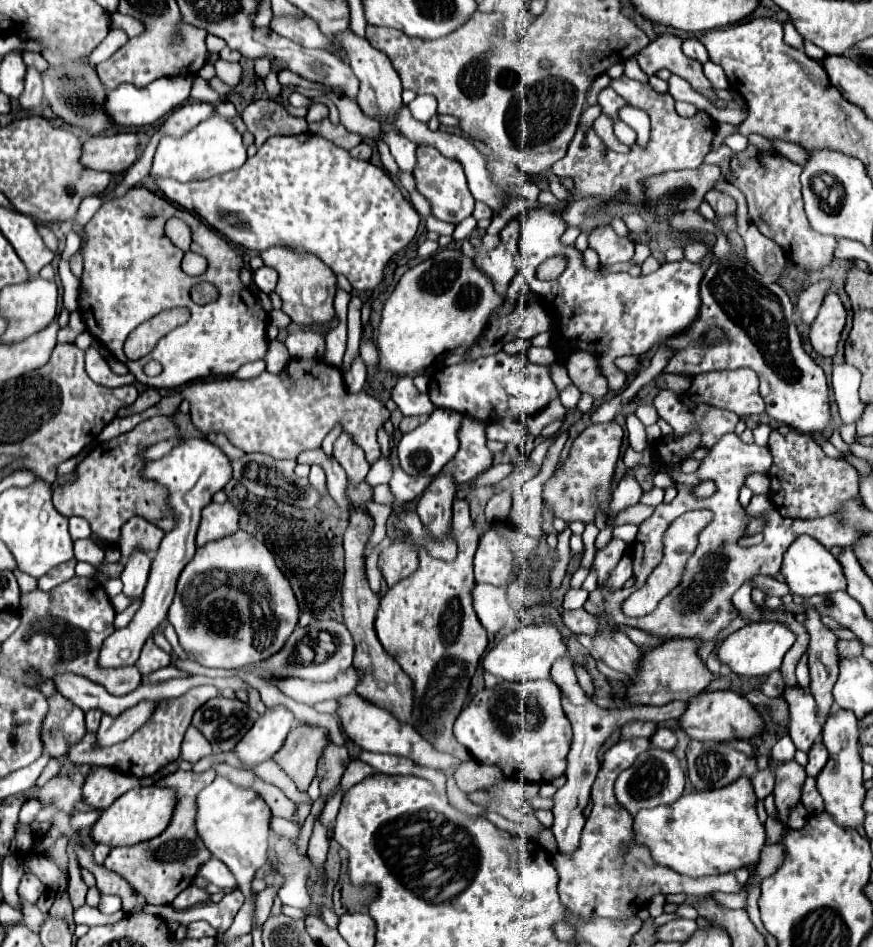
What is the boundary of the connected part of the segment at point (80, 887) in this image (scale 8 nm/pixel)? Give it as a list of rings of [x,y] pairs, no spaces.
[[[69,869],[69,887],[67,887],[69,899],[73,903],[73,909],[85,905],[85,895],[87,895],[87,885],[83,883],[81,875],[77,869]]]

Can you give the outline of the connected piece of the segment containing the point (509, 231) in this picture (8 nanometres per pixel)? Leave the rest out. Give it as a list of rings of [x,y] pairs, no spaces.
[[[519,217],[511,219],[501,231],[499,247],[495,247],[489,253],[477,253],[467,239],[461,245],[463,255],[473,259],[473,265],[491,279],[499,295],[507,293],[507,287],[511,285],[511,281],[525,263],[523,255],[519,255],[519,227],[521,219]]]

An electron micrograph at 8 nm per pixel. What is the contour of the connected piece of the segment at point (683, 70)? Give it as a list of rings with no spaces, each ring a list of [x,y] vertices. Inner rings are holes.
[[[671,33],[659,35],[643,51],[639,51],[639,55],[635,55],[635,59],[639,61],[641,69],[649,77],[655,75],[659,69],[669,69],[671,73],[687,79],[693,85],[693,89],[697,93],[701,93],[703,97],[707,97],[709,101],[715,99],[715,91],[713,91],[711,83],[707,81],[707,77],[703,75],[701,63],[683,55],[681,39],[677,35],[671,35]]]

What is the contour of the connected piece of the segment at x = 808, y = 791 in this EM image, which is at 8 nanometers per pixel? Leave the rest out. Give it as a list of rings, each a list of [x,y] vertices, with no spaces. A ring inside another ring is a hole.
[[[807,777],[805,779],[805,787],[803,787],[803,797],[801,797],[801,805],[811,813],[821,813],[825,811],[825,805],[823,805],[823,799],[817,791],[816,778]]]

